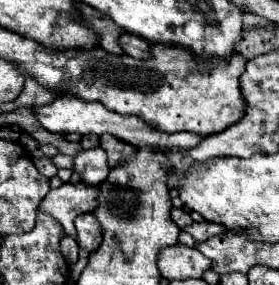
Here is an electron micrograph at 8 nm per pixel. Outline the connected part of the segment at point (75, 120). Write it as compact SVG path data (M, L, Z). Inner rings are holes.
M63 95L59 99L55 99L51 105L45 105L45 107L33 107L33 111L35 111L37 119L41 121L41 125L51 133L61 133L61 131L67 131L67 133L77 131L81 135L111 133L111 135L131 143L133 147L165 147L165 149L179 147L179 149L185 149L185 151L195 149L203 141L203 137L195 135L195 133L161 133L161 131L153 129L151 125L147 125L141 117L113 113L113 111L105 109L105 105L101 105L101 103L81 101L73 95Z

